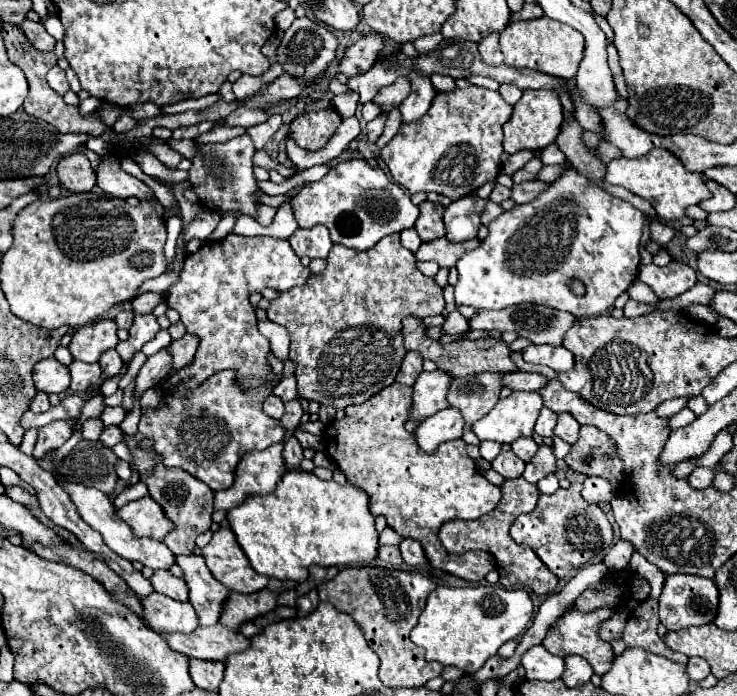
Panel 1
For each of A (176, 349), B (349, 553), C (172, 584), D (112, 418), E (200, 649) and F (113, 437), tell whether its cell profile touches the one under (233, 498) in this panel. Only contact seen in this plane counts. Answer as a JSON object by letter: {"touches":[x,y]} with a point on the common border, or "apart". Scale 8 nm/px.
{"A":"apart","B":{"touches":[259,495]},"C":"apart","D":"apart","E":"apart","F":"apart"}

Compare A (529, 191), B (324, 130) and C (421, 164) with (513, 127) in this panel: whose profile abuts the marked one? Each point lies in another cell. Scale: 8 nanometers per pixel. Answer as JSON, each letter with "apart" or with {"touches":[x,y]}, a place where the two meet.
{"A":"apart","B":"apart","C":{"touches":[502,129]}}

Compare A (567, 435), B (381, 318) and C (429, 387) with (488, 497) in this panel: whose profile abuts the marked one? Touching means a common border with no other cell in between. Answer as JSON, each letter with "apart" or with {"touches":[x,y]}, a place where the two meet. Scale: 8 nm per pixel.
{"A":"apart","B":{"touches":[370,397]},"C":{"touches":[411,404]}}

